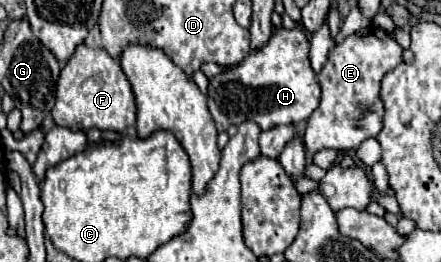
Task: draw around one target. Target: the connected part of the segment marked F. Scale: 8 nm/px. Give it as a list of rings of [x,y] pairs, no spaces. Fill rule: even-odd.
[[[81,43],[73,57],[67,61],[67,65],[61,69],[59,81],[57,81],[57,91],[55,91],[55,107],[53,107],[53,121],[61,127],[67,127],[71,131],[87,131],[91,127],[97,129],[111,129],[117,133],[123,133],[131,127],[135,127],[135,95],[131,89],[129,79],[125,77],[121,65],[117,59],[113,59],[105,49],[99,47],[87,47],[85,43]]]

